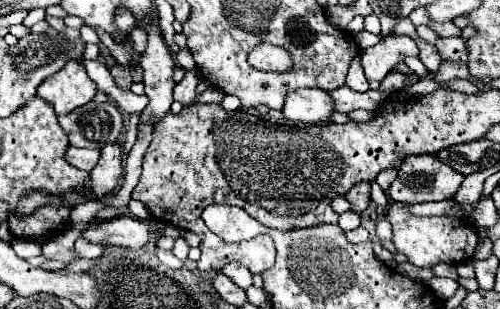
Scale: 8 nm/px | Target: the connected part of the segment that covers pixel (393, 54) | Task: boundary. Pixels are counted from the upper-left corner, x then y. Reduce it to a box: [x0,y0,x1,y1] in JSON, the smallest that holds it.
[364,36,418,82]

